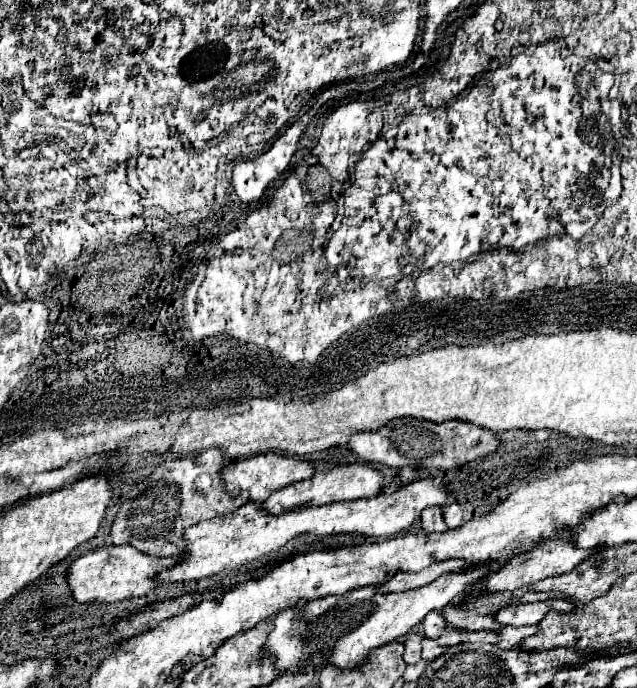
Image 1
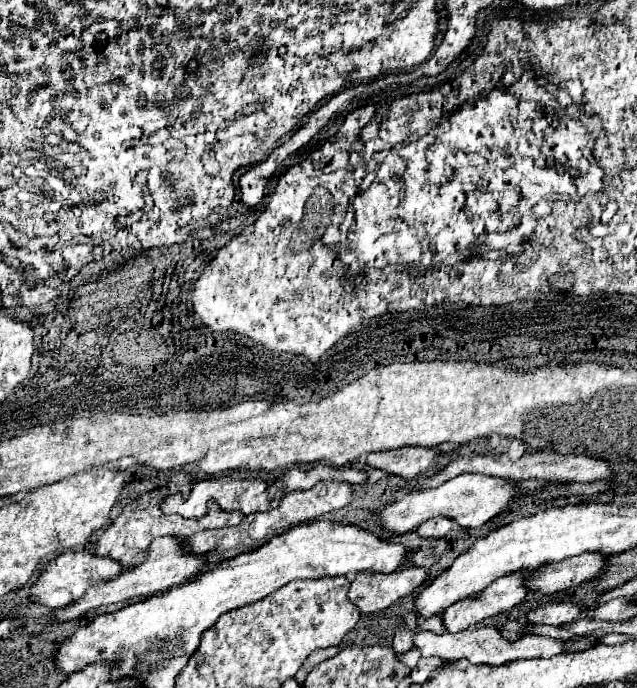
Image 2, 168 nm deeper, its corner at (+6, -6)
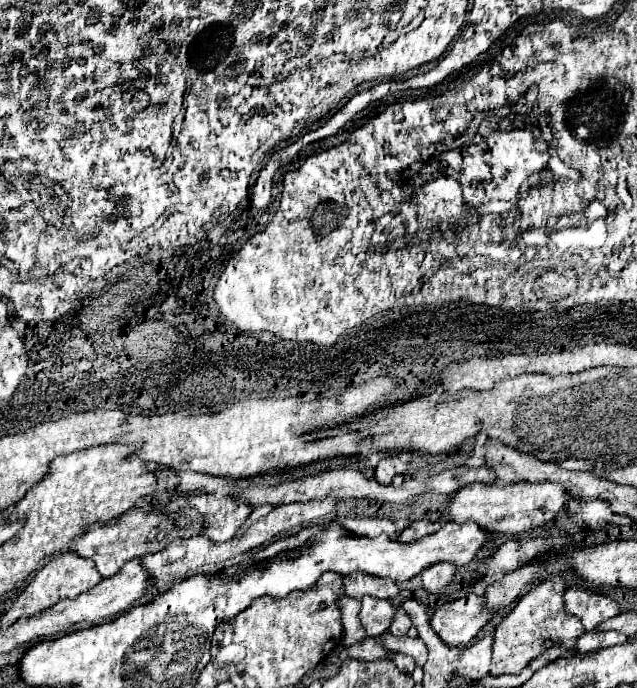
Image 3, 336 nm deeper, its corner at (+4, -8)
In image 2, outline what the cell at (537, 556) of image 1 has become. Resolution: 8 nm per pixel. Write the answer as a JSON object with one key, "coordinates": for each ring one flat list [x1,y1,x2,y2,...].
{"coordinates":[[513,572,509,576,503,576,489,584,481,594,469,596,449,606,441,614,443,628,451,634,463,632,489,616,521,604,527,596,527,590,523,588,523,576,527,576,527,572]]}

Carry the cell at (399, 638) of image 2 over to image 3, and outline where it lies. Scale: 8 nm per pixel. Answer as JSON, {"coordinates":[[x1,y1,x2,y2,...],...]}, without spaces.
{"coordinates":[[397,612,395,620,391,622,389,632,391,632,393,636,403,636,403,634,407,634,409,628,411,628,411,618,409,618,407,614,403,614,403,612]]}

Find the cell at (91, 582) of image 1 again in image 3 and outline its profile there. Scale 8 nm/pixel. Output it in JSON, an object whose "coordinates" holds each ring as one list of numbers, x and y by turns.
{"coordinates":[[73,552,55,554,41,570,37,570,37,574,29,582,29,586,19,594,21,596,21,616,31,616,39,610,45,610,63,598,75,598,77,594,95,588,101,580,103,580,103,576,85,558,81,558]]}

